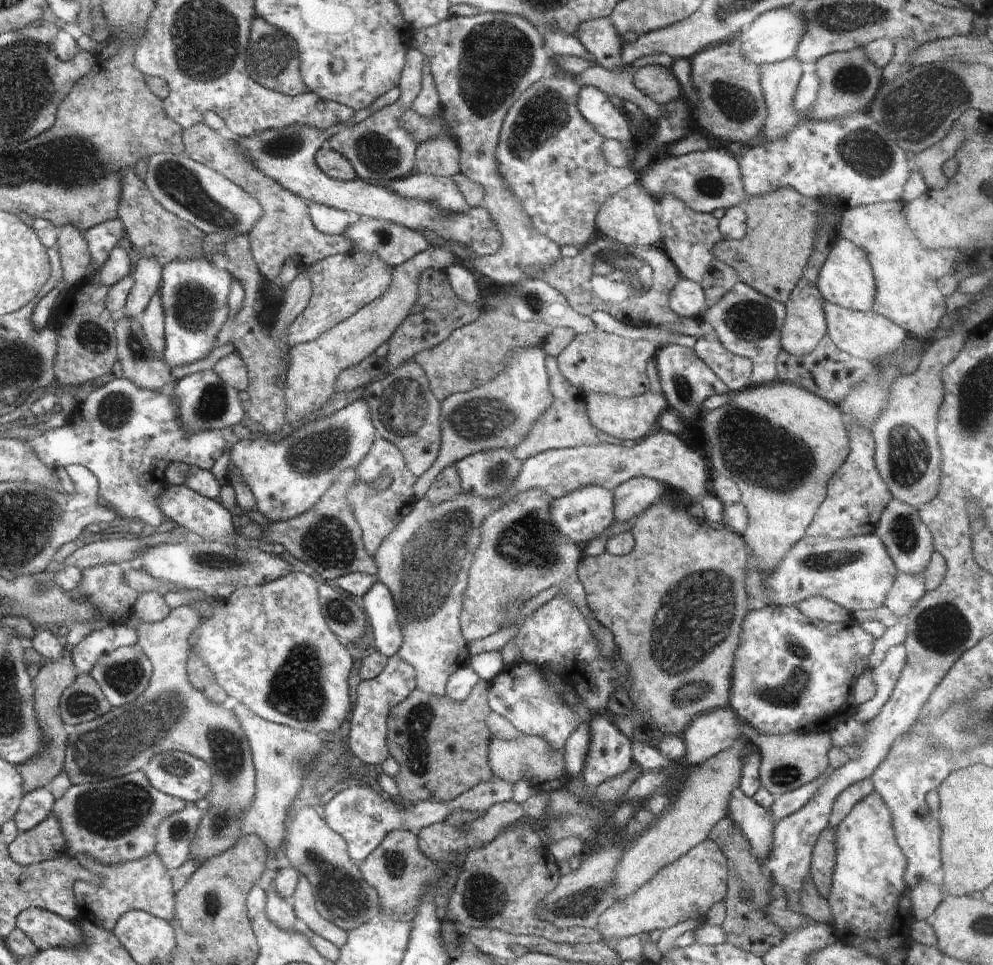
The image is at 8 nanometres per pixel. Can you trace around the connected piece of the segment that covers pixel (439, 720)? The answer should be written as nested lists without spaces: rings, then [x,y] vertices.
[[[480,679],[462,702],[453,701],[448,695],[436,698],[433,694],[416,688],[401,703],[390,709],[386,742],[389,753],[400,767],[400,772],[394,780],[397,782],[398,794],[402,801],[449,801],[476,786],[481,780],[488,780],[493,776],[488,752],[489,742],[492,740],[487,725],[488,715],[492,711],[488,705],[488,687],[489,683]]]

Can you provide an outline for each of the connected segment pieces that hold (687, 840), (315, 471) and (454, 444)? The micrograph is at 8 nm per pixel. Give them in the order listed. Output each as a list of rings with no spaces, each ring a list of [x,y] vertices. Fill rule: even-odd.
[[[738,738],[730,748],[718,752],[698,768],[690,768],[689,773],[682,780],[683,789],[678,794],[676,803],[669,811],[657,817],[646,834],[636,836],[634,844],[623,852],[617,862],[612,877],[614,902],[625,901],[631,897],[662,869],[675,863],[691,848],[709,838],[714,825],[728,816],[727,802],[730,793],[734,787],[737,787],[745,756],[752,750],[753,746],[748,739]]]
[[[364,397],[351,404],[334,410],[331,415],[321,419],[309,419],[297,431],[282,437],[275,442],[270,438],[243,439],[231,446],[230,462],[238,466],[241,478],[250,487],[256,502],[256,512],[266,520],[290,520],[311,509],[318,499],[333,485],[340,474],[346,469],[355,469],[369,453],[370,448],[378,438],[374,428],[371,412]]]
[[[542,347],[515,351],[507,367],[492,381],[465,393],[451,394],[441,402],[441,445],[434,464],[414,483],[417,499],[425,496],[432,482],[447,466],[480,450],[512,449],[514,444],[520,444],[522,438],[528,436],[536,420],[553,404],[545,356]]]

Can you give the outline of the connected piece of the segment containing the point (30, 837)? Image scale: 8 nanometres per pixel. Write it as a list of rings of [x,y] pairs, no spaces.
[[[49,815],[34,829],[19,833],[8,849],[14,862],[28,866],[66,854],[67,844],[59,820]]]

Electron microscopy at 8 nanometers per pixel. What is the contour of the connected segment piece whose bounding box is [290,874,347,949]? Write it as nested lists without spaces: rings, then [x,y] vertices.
[[[304,875],[299,876],[299,881],[290,901],[293,903],[295,915],[299,924],[305,923],[311,930],[332,942],[339,949],[346,944],[347,932],[322,918],[319,909],[315,907],[315,898],[310,881]]]

